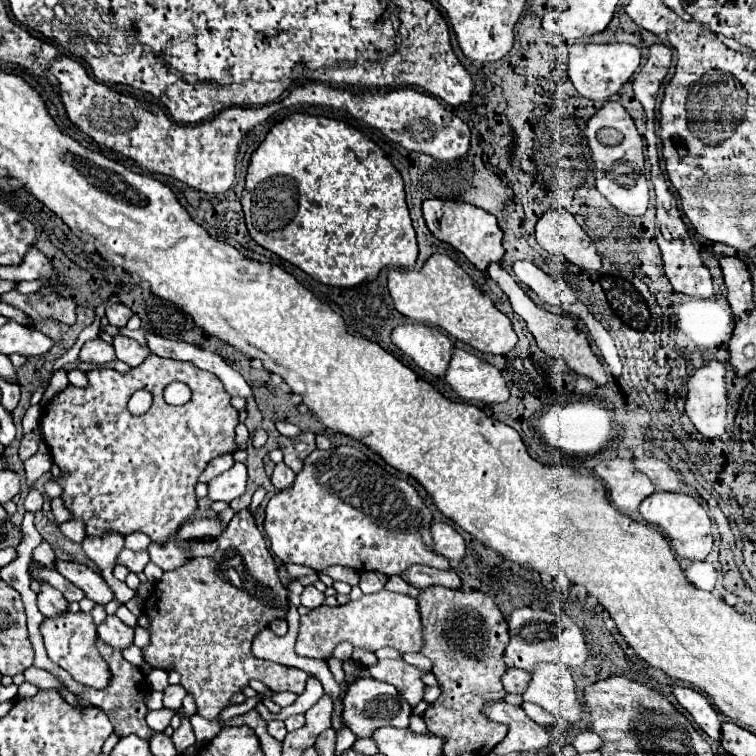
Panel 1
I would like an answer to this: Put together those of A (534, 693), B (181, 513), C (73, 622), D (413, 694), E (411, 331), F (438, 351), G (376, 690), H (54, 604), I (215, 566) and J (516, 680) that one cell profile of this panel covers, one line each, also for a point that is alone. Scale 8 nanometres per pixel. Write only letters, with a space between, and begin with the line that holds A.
A
B
C
D
E F
G
H
I
J

